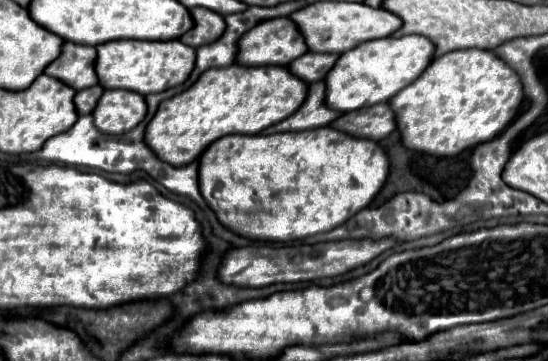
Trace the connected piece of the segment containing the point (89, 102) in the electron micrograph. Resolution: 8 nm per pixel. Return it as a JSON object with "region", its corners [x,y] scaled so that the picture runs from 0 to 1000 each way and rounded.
{"region":[[[168,238],[168,244],[146,249],[146,255],[139,260],[139,271],[135,271],[142,316],[168,316],[168,305],[175,299],[186,255],[190,255],[186,238]]]}

